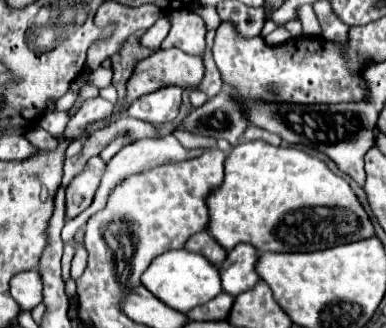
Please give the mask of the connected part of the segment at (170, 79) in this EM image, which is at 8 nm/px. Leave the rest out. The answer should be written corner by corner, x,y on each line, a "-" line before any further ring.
157,50
135,66
131,80
127,82
127,100
155,92
163,86
177,84
185,90
199,84
203,78
201,56
189,56
181,50

